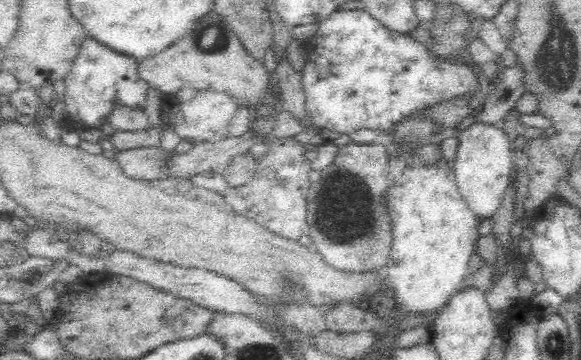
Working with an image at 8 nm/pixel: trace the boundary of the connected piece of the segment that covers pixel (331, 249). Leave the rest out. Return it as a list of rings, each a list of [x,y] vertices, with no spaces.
[[[349,142],[340,147],[335,161],[321,171],[321,178],[310,182],[307,191],[310,237],[318,247],[318,253],[322,253],[324,259],[336,269],[372,271],[388,263],[392,251],[392,223],[386,195],[394,174],[390,173],[390,161],[388,149],[379,142],[371,145]]]

